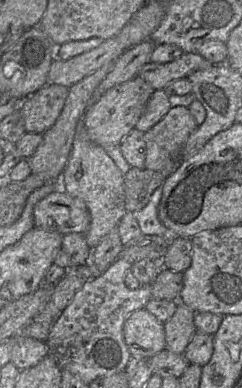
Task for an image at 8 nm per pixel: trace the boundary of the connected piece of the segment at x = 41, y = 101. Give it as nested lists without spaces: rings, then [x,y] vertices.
[[[48,82],[34,94],[21,100],[18,107],[27,133],[43,134],[59,117],[69,88]]]

